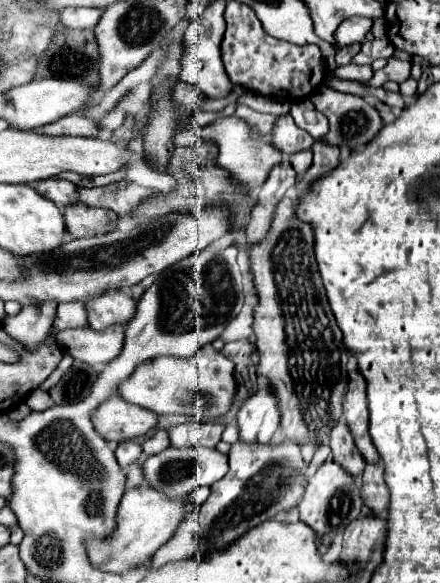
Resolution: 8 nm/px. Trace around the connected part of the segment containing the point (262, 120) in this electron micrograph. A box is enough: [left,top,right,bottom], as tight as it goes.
[235,105,279,133]

